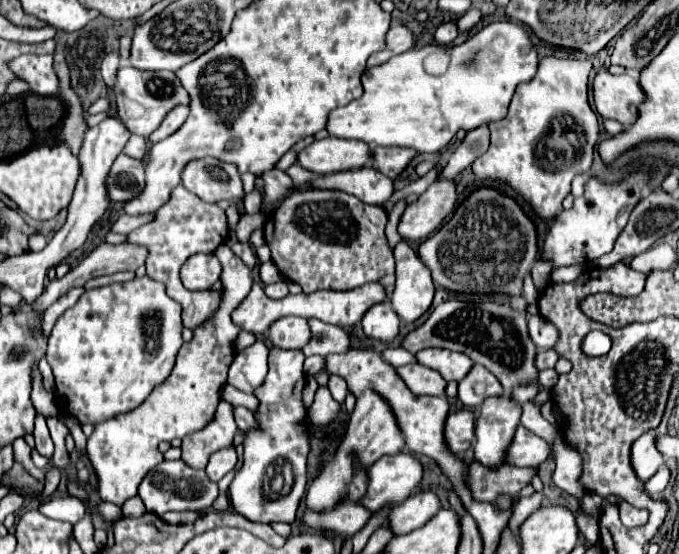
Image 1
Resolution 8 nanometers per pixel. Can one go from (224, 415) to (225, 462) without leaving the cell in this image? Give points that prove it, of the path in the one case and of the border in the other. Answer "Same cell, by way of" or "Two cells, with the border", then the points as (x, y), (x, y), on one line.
Two cells, with the border (205, 469), (207, 467), (209, 458), (215, 452), (218, 452), (223, 448), (230, 448), (231, 446), (235, 446)

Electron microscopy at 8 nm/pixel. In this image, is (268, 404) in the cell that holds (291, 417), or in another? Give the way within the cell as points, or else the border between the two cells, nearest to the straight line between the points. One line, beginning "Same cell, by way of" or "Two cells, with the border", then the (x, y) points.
Same cell, by way of (281, 408)

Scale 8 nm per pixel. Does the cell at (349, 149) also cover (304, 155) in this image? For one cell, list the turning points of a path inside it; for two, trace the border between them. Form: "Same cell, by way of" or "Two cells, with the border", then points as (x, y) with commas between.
Same cell, by way of (316, 166), (304, 156)

